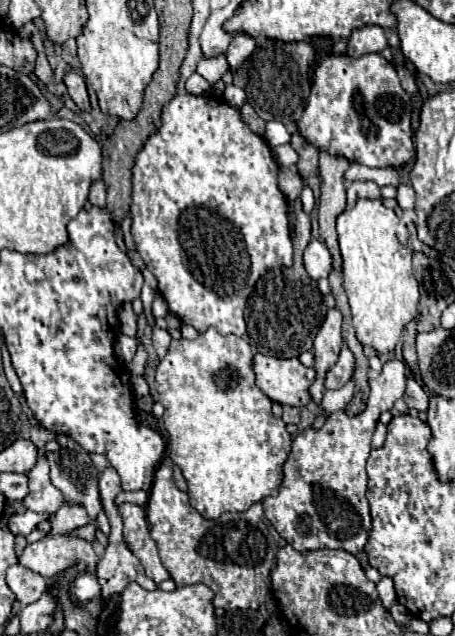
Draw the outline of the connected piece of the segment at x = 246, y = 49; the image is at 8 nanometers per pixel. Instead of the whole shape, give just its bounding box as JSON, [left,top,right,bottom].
[227,32,255,70]

